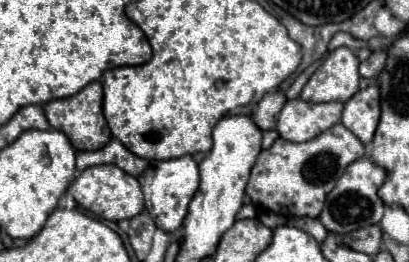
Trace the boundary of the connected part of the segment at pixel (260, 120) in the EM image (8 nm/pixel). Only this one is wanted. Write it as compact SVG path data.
M274 90L274 92L268 92L256 106L256 112L252 114L254 122L258 128L262 130L270 130L270 128L276 128L276 118L282 110L282 106L286 104L286 96L284 92L280 90Z

